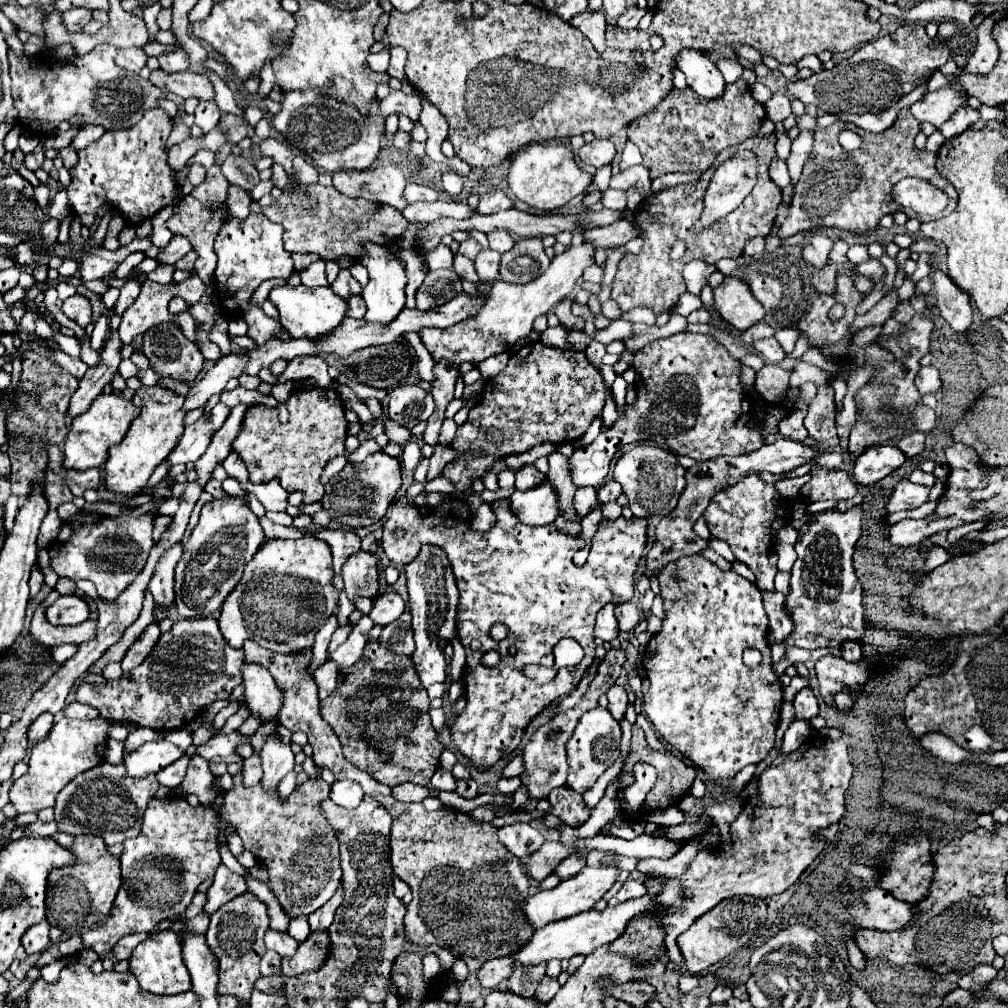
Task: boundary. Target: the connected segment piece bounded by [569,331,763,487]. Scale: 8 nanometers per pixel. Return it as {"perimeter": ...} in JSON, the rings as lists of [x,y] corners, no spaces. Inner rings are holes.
{"perimeter":[[[679,333],[665,339],[657,339],[637,353],[633,353],[633,367],[639,375],[639,397],[635,405],[627,405],[627,413],[605,433],[601,433],[585,449],[575,449],[569,457],[569,473],[575,487],[601,487],[609,473],[613,455],[627,443],[633,441],[653,441],[659,447],[667,447],[679,455],[693,457],[695,461],[707,461],[719,455],[747,455],[757,451],[763,441],[757,429],[745,427],[751,419],[751,397],[743,391],[739,383],[739,361],[729,355],[729,351],[717,343],[711,335],[697,333]]]}

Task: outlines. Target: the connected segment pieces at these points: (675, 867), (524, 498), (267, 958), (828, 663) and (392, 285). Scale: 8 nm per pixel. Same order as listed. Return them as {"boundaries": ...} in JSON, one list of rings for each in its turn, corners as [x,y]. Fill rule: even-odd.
{"boundaries":[[[[691,841],[687,843],[687,847],[683,847],[683,851],[679,851],[675,857],[671,859],[641,859],[637,865],[637,871],[641,873],[655,873],[655,875],[667,875],[667,877],[681,877],[681,873],[685,873],[687,865],[695,859],[695,855],[704,847],[699,841]]],[[[547,481],[535,491],[515,491],[509,501],[511,513],[525,525],[549,525],[557,517],[555,491],[547,487]]],[[[267,951],[261,959],[261,975],[281,975],[281,955],[275,951]]],[[[825,655],[815,665],[815,675],[819,681],[819,691],[825,701],[831,701],[833,695],[845,685],[851,687],[853,695],[859,693],[863,683],[867,681],[869,661],[861,659],[859,663],[847,663],[843,657]]],[[[365,243],[365,253],[361,257],[361,263],[369,269],[369,283],[363,289],[363,299],[367,303],[365,321],[367,323],[391,323],[401,309],[405,307],[405,269],[399,265],[395,255],[387,247],[379,247],[373,243]]]]}

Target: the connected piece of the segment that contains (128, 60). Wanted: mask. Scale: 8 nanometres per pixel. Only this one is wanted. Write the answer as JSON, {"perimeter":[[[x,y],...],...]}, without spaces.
{"perimeter":[[[131,47],[131,49],[119,49],[115,63],[127,71],[139,73],[145,67],[147,59],[149,59],[149,55],[145,53],[143,47]]]}

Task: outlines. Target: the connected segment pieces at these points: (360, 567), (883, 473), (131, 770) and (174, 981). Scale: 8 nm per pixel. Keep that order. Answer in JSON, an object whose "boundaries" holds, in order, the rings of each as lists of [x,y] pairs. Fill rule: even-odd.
{"boundaries":[[[[369,551],[353,553],[343,565],[345,593],[349,597],[369,597],[375,599],[379,593],[379,555]]],[[[879,445],[867,449],[861,457],[857,457],[853,479],[859,485],[873,485],[885,479],[895,469],[899,469],[903,463],[905,463],[905,455],[901,453],[899,447]]],[[[163,739],[155,743],[145,743],[137,751],[127,753],[123,757],[123,765],[127,767],[129,777],[147,777],[175,763],[181,755],[183,751],[175,743]]],[[[173,929],[161,931],[157,935],[149,935],[143,943],[139,943],[131,955],[129,971],[139,979],[145,991],[157,995],[177,995],[191,989],[191,975],[183,963],[183,945],[179,933]]]]}

